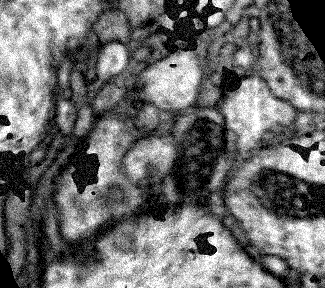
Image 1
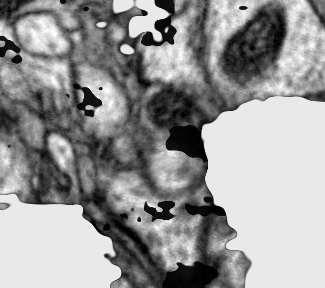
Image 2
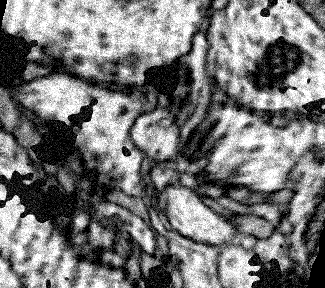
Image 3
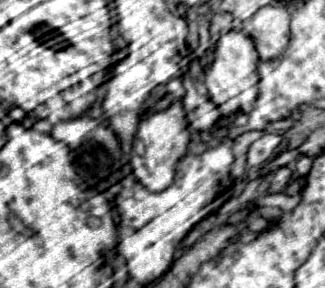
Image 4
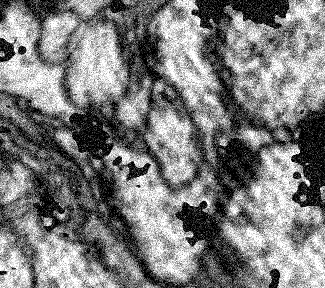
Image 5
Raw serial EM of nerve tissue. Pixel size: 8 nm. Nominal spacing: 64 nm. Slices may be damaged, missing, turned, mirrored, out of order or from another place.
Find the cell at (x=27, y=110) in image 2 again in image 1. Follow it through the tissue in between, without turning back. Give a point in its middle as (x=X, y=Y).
(x=113, y=26)

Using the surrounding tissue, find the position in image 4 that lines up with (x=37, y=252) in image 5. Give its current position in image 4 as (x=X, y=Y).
(x=292, y=255)

